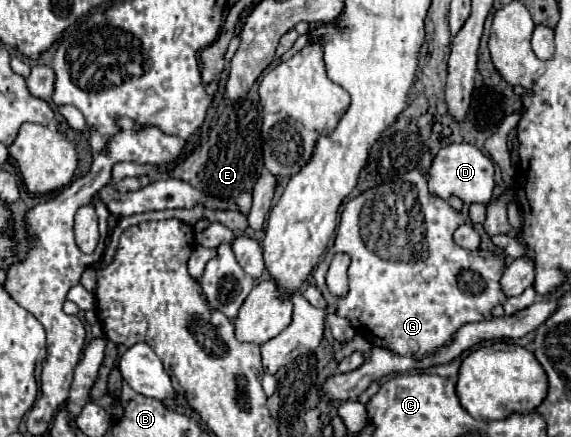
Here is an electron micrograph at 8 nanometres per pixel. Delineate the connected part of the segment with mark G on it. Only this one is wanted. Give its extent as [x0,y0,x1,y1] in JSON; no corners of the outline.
[314,171,506,361]

